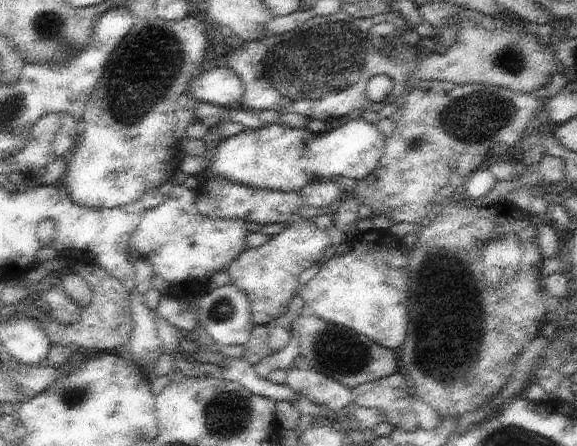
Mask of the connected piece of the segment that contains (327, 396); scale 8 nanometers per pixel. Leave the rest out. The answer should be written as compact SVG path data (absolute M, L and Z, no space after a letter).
M296 367L286 370L286 383L301 396L307 396L311 402L330 409L341 410L352 400L352 390L337 382L335 379L325 376L322 372L307 367Z

